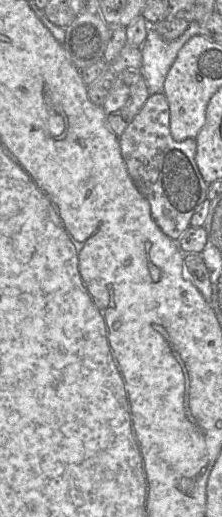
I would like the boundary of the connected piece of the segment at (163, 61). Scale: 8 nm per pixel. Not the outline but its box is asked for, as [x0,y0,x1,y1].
[140,21,199,95]

